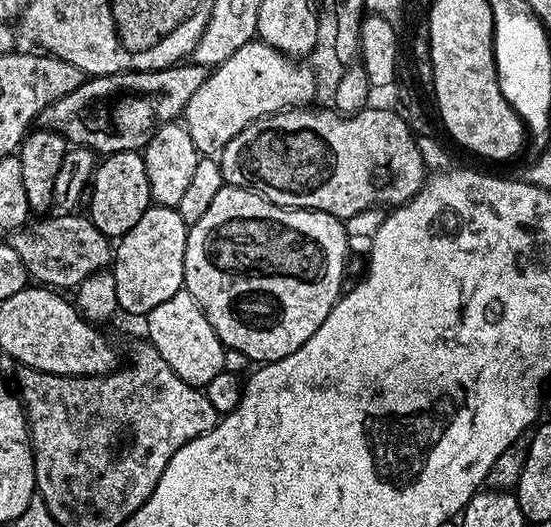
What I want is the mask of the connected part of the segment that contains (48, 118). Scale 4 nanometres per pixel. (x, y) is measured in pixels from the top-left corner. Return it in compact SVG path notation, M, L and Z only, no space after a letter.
M179 64L163 70L129 70L127 74L90 76L82 81L80 88L76 88L76 92L68 92L68 96L44 108L44 112L36 122L41 129L57 130L67 143L84 146L88 150L93 150L98 156L125 150L141 151L148 144L148 140L152 140L161 123L175 121L181 115L188 100L200 89L200 84L204 84L207 73L207 67L204 66Z

